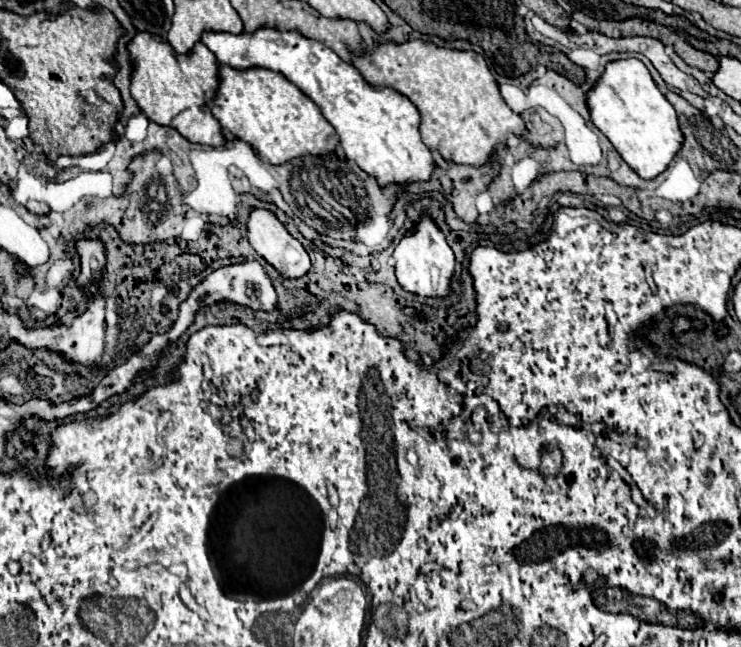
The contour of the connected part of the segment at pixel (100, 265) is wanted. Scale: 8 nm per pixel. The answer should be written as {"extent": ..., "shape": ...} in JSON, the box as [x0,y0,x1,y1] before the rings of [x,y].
{"extent":[77,240,105,286],"shape":[[[79,240],[77,250],[81,256],[81,276],[77,280],[79,286],[87,284],[91,278],[99,278],[105,268],[105,248],[99,240]]]}

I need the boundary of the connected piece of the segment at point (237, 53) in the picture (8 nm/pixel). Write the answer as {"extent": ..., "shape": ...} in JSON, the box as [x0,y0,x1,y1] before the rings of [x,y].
{"extent":[201,28,435,188],"shape":[[[259,28],[255,34],[243,32],[239,36],[205,32],[201,42],[221,64],[229,64],[237,70],[265,68],[279,72],[293,82],[321,108],[323,116],[335,128],[347,160],[373,176],[381,188],[391,182],[411,186],[415,182],[431,180],[435,158],[419,136],[421,118],[413,102],[391,88],[375,90],[355,66],[343,62],[325,44],[309,40],[299,32],[279,32],[277,28]]]}

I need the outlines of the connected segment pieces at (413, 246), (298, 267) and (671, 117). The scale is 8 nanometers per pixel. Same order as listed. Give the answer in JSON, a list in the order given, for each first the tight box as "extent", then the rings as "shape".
[{"extent":[395,216,455,298],"shape":[[[423,216],[423,220],[411,230],[401,242],[395,246],[395,270],[401,288],[409,294],[423,296],[423,298],[445,298],[451,294],[451,278],[455,268],[455,256],[449,248],[443,232],[433,224],[431,218]]]},{"extent":[247,210,309,278],"shape":[[[253,210],[247,228],[255,254],[265,258],[281,276],[301,278],[309,272],[309,254],[271,212]]]},{"extent":[587,58,683,180],"shape":[[[635,58],[609,62],[605,74],[589,92],[587,104],[591,110],[591,122],[609,138],[621,158],[643,180],[653,180],[665,172],[683,146],[683,132],[673,106],[661,94],[645,64]]]}]

